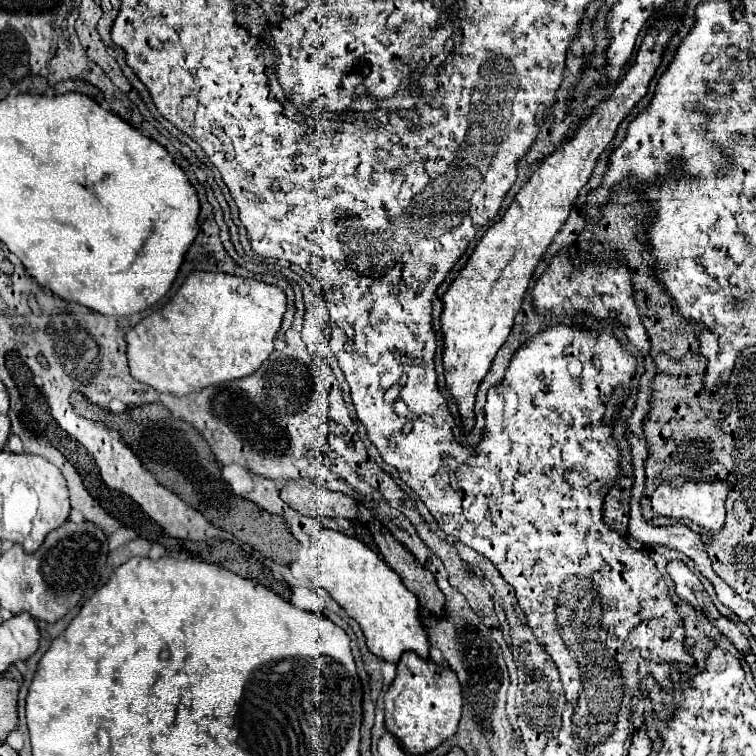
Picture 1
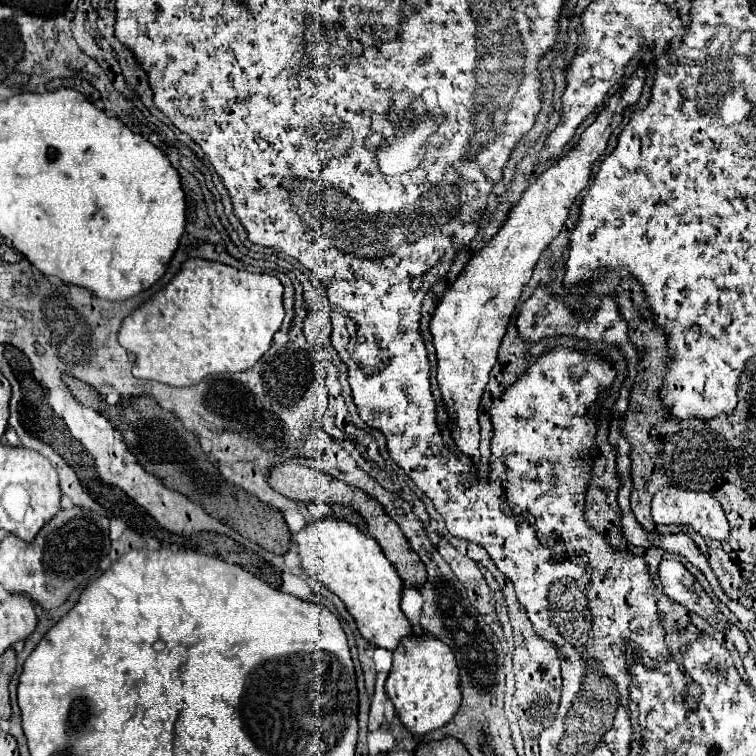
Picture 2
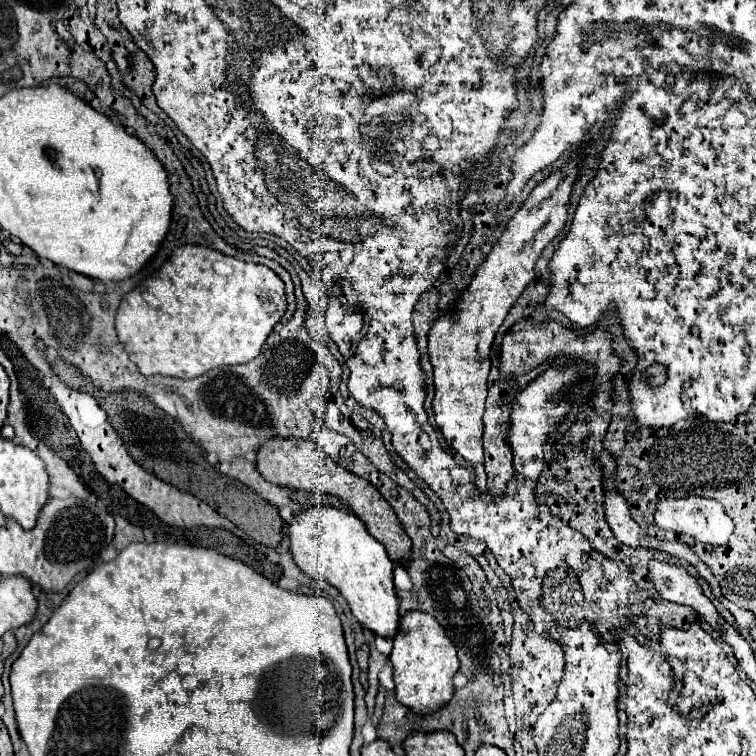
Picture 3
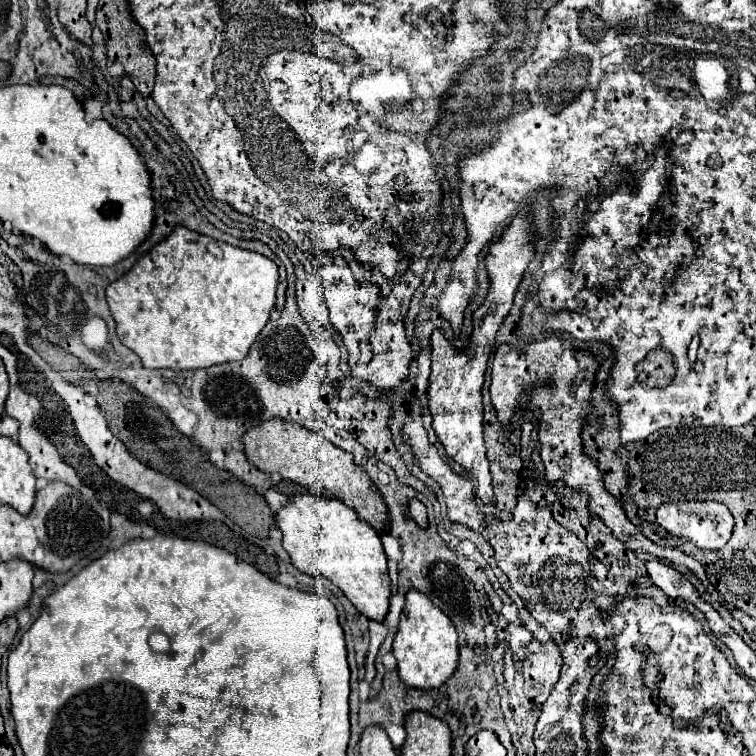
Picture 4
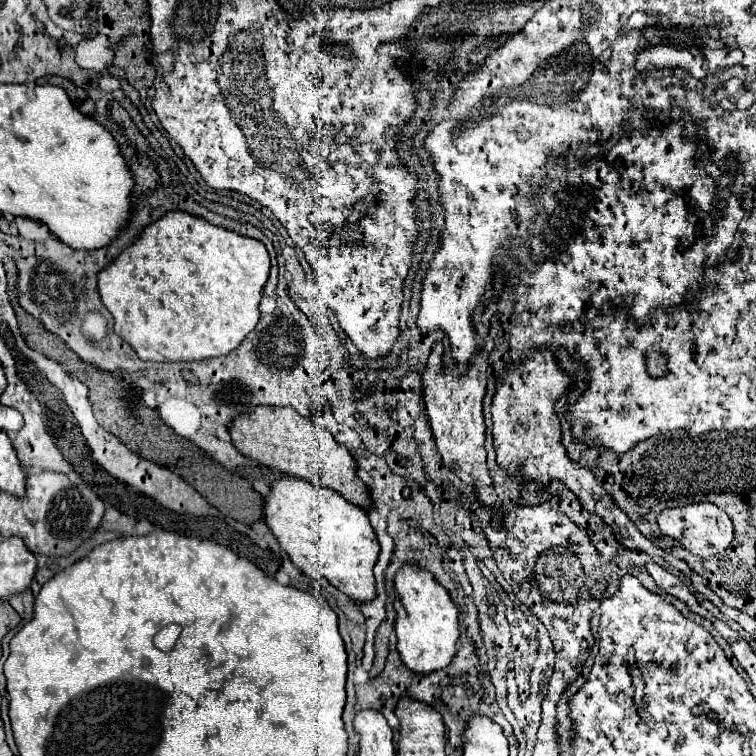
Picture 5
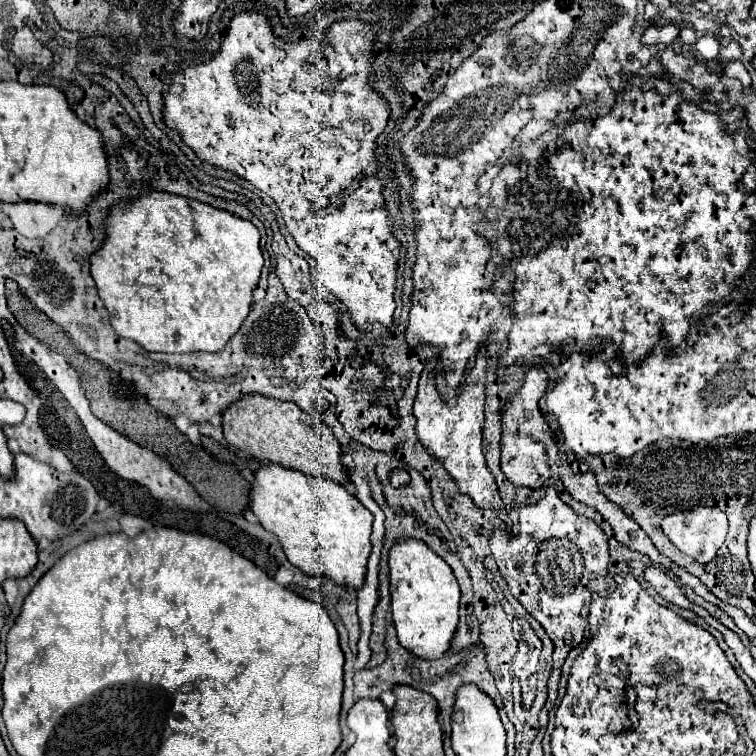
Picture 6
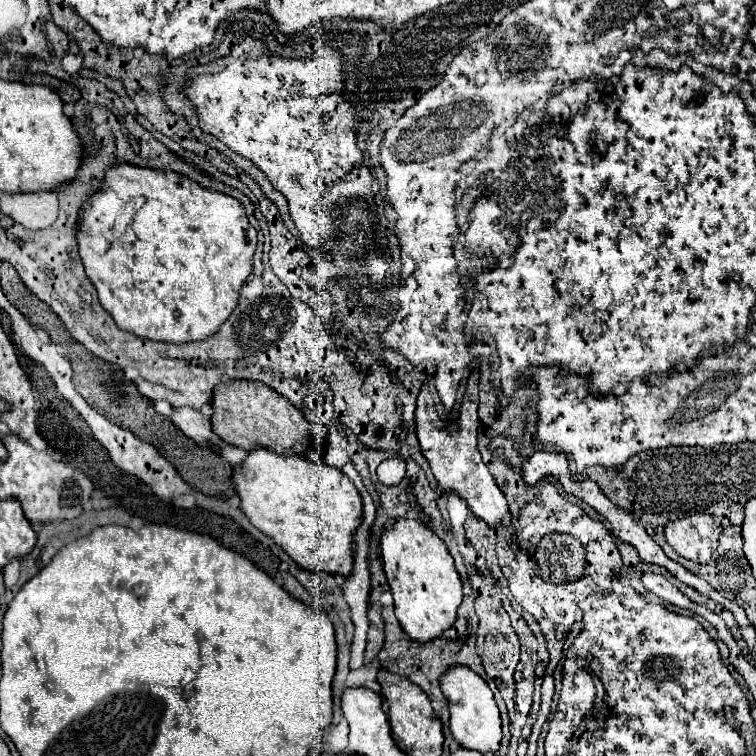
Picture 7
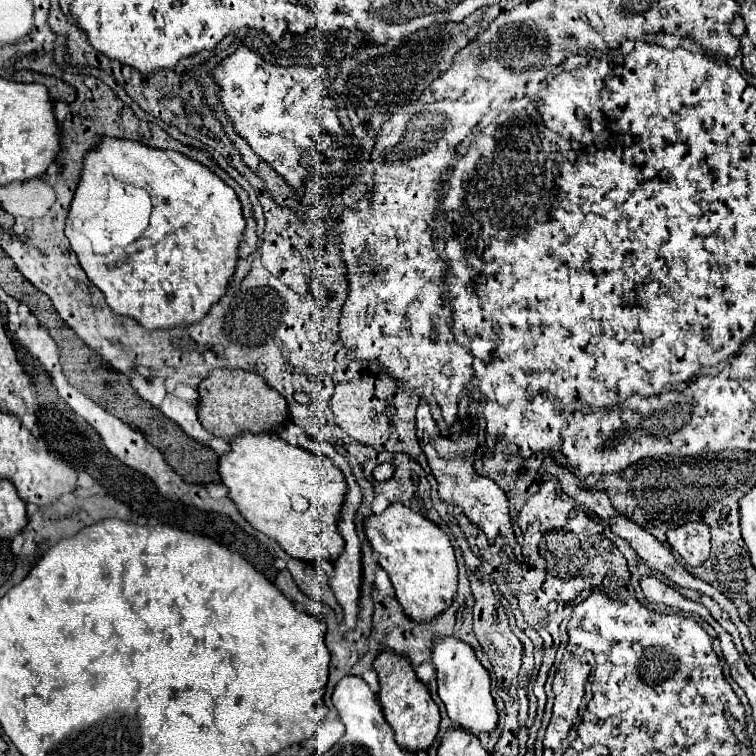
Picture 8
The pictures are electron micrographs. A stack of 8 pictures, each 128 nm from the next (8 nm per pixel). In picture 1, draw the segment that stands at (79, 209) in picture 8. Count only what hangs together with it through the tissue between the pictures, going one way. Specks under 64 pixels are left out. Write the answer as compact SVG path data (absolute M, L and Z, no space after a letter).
M192 272L178 294L158 312L144 318L126 334L130 372L136 380L152 386L156 392L184 396L200 392L210 384L250 376L274 350L274 338L286 312L286 296L278 286L222 272Z

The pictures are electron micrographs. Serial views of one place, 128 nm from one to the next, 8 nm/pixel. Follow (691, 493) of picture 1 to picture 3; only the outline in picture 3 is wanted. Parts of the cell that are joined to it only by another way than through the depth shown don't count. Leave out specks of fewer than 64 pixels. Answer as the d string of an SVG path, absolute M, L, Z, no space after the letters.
M690 495L686 498L676 498L676 500L660 500L658 508L654 512L656 524L664 530L674 530L674 532L684 532L688 536L694 536L700 542L712 544L712 546L726 546L728 538L732 534L732 520L724 512L724 508L710 498Z

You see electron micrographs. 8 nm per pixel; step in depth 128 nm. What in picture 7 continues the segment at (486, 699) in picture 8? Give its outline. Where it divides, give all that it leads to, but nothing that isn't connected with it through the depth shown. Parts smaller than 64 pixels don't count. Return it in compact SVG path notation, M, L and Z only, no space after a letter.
M452 668L452 672L446 672L440 686L450 706L450 730L454 740L462 748L476 750L480 754L496 754L500 750L502 740L500 712L486 680L472 672L470 668Z

